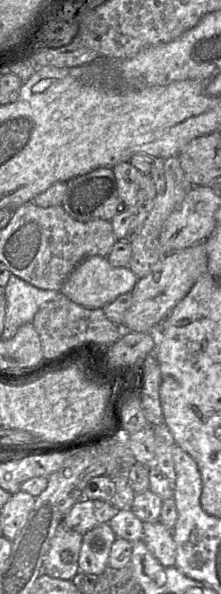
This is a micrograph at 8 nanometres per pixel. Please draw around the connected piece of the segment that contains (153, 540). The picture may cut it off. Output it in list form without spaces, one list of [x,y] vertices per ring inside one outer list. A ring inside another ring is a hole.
[[[160,520],[143,523],[143,541],[161,565],[175,566],[176,544],[173,530],[167,528]]]

